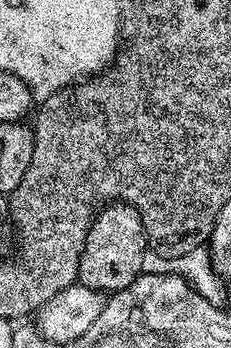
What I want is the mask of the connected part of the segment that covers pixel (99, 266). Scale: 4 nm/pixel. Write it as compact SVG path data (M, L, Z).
M112 201L91 222L79 262L78 282L84 287L104 293L125 291L144 270L143 254L148 254L143 222L133 207Z

